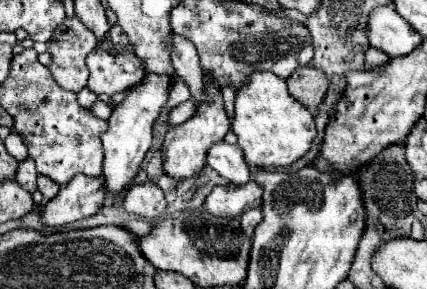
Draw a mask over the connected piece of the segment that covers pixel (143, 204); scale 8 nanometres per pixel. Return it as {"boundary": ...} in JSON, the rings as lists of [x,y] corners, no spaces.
{"boundary":[[[154,182],[134,184],[128,188],[128,194],[122,202],[126,212],[136,214],[144,220],[158,220],[166,210],[166,196]]]}

